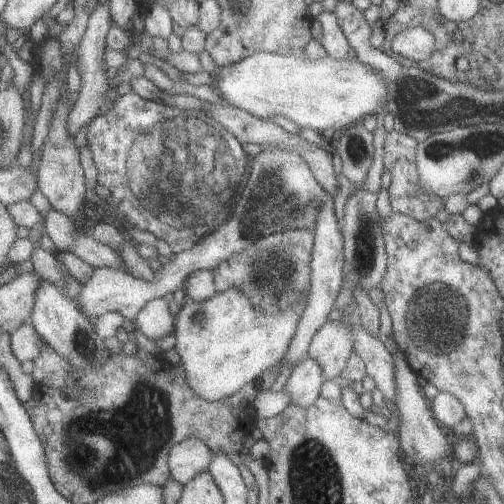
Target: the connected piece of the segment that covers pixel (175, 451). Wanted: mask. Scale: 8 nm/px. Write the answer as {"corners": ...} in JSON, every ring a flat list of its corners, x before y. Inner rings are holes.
{"corners":[[194,437,186,438,172,446,168,454,169,478,185,486,196,474,207,471,210,460,212,452,204,442]]}

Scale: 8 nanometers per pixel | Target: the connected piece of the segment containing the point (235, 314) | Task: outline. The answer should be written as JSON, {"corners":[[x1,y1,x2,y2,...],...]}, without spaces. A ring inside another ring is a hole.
{"corners":[[228,288,203,302,192,301,186,295,172,333,176,336,174,349,180,355,179,366,192,392,209,402,221,400,238,392,244,384,258,381,260,374,276,367,296,334,308,295,276,314,259,312,250,298,236,288],[198,314,202,317,194,322]]}

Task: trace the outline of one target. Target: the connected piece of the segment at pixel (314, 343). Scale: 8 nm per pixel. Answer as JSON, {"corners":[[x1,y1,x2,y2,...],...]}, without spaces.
{"corners":[[326,320,323,326,312,336,308,346,310,358,314,358,322,368,324,381,341,375,354,353,354,332,339,320]]}

